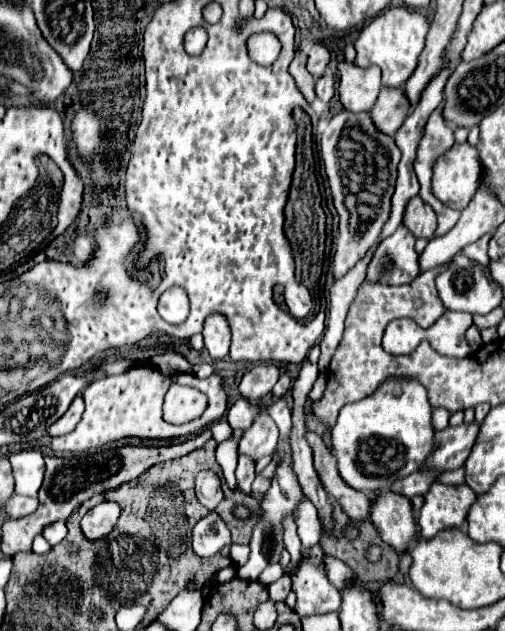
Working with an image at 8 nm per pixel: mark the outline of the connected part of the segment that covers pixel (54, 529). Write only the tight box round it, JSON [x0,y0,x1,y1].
[43,520,67,546]

